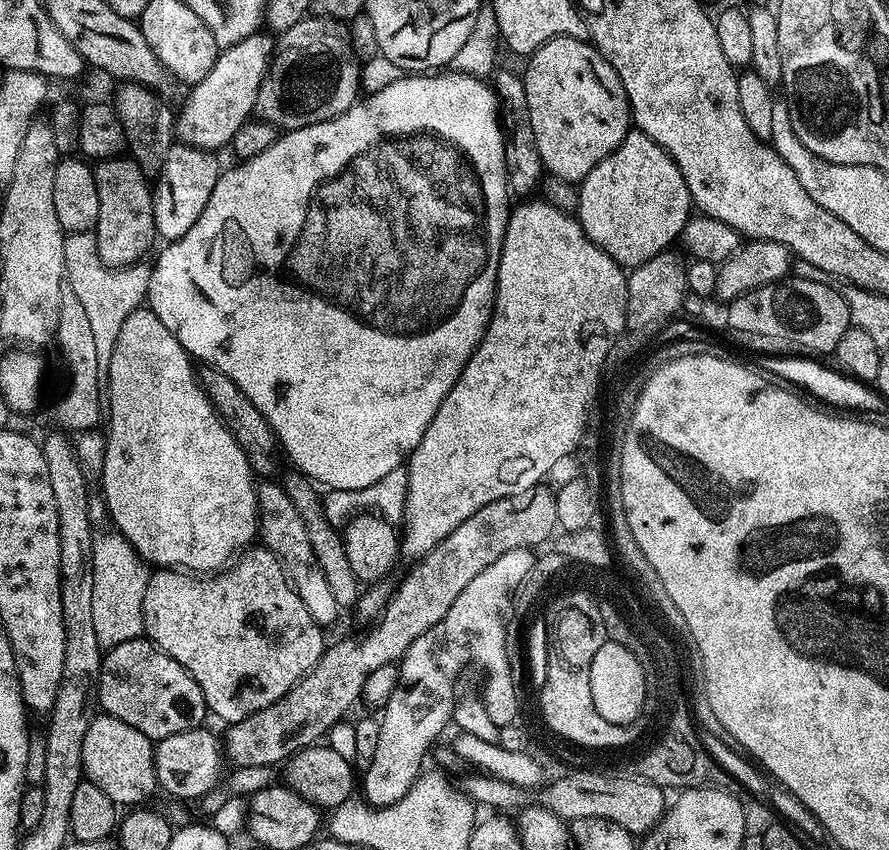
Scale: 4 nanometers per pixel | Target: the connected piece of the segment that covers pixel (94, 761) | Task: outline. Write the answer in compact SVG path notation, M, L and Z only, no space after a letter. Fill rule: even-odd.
M107 714L93 715L90 726L86 730L86 738L82 738L82 766L84 776L98 790L103 790L106 798L110 798L118 806L140 806L152 791L157 791L156 771L154 770L153 741L149 740L142 730L134 730L134 726L126 726L118 718Z

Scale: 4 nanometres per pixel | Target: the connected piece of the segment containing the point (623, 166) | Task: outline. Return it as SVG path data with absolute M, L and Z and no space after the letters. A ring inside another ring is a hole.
M630 130L622 143L586 178L579 181L580 211L578 219L584 233L598 245L603 252L610 254L614 262L631 270L642 262L650 262L660 252L669 251L680 239L680 231L686 226L689 216L693 215L692 195L686 186L686 178L670 158L670 154L658 142L654 142L639 130Z

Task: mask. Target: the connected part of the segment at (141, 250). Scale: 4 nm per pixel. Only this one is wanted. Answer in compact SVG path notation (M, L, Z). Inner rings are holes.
M131 158L101 160L95 165L94 175L98 186L98 222L94 229L98 258L102 258L107 268L128 268L143 261L148 247L158 240L152 205L153 185Z

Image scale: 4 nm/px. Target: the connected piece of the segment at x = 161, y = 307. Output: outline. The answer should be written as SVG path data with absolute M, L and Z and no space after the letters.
M440 70L435 74L404 74L400 79L390 82L384 89L369 92L363 98L357 99L344 113L340 113L336 117L277 135L274 146L270 146L270 150L262 150L262 154L258 154L258 158L233 163L233 168L225 167L221 171L218 182L210 194L210 202L206 202L206 210L202 210L202 214L198 214L198 222L194 222L194 226L190 226L190 230L186 230L186 234L182 234L182 238L165 243L163 245L165 248L161 250L156 264L151 265L152 273L146 304L152 309L158 322L162 322L162 326L166 326L166 330L170 330L170 334L174 334L174 338L178 338L178 342L191 355L193 361L222 370L222 374L226 374L226 378L233 380L238 386L238 390L242 390L242 394L246 394L246 398L250 398L250 402L254 402L254 406L258 406L262 418L266 418L266 422L272 428L283 455L285 452L292 459L291 467L297 472L303 472L317 485L325 484L323 486L325 489L337 488L357 492L374 486L374 482L378 482L378 478L386 478L386 474L390 474L390 470L401 467L416 449L418 442L422 442L422 434L426 434L426 426L430 426L434 414L438 414L438 406L442 402L442 398L446 398L446 394L450 394L454 382L458 382L460 371L464 369L464 363L472 357L474 350L484 337L484 331L488 329L488 320L492 317L492 303L496 300L498 262L508 226L510 167L506 159L506 132L502 127L501 109L498 107L497 95L491 83L483 83L486 82L481 77L455 70Z

